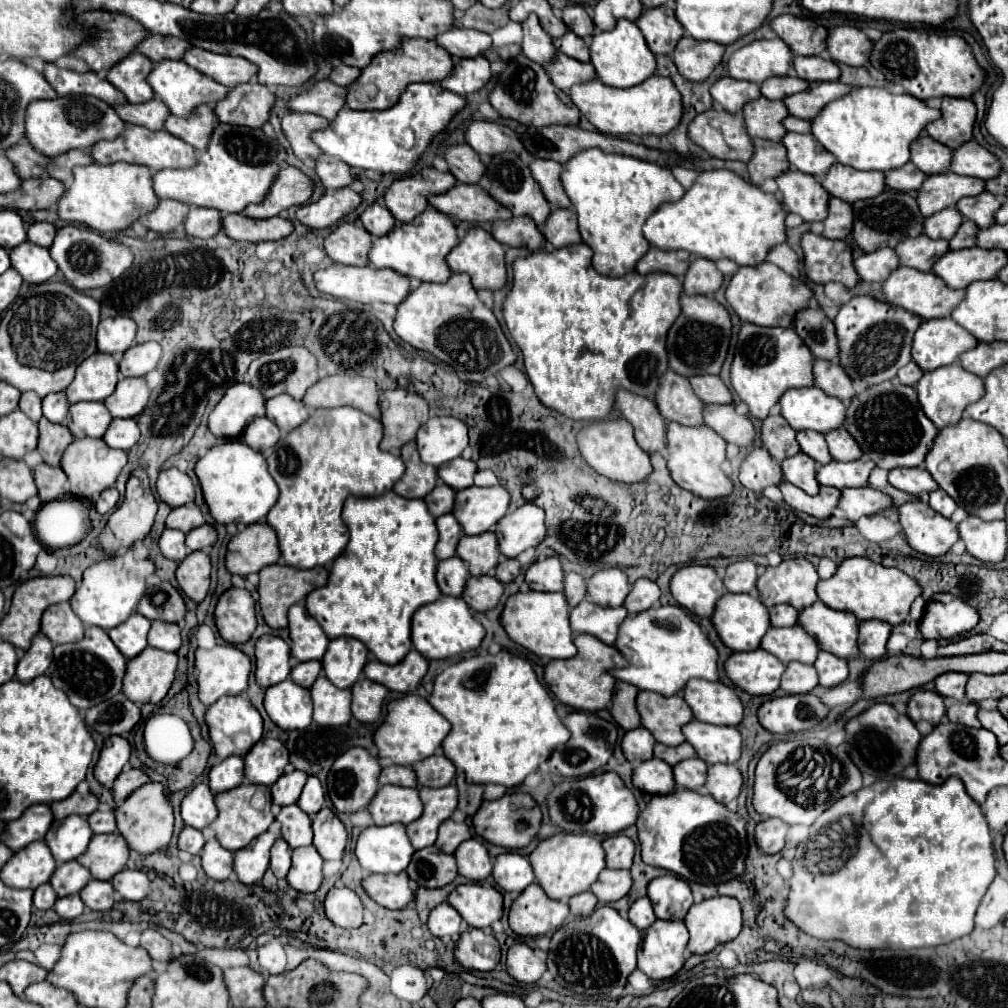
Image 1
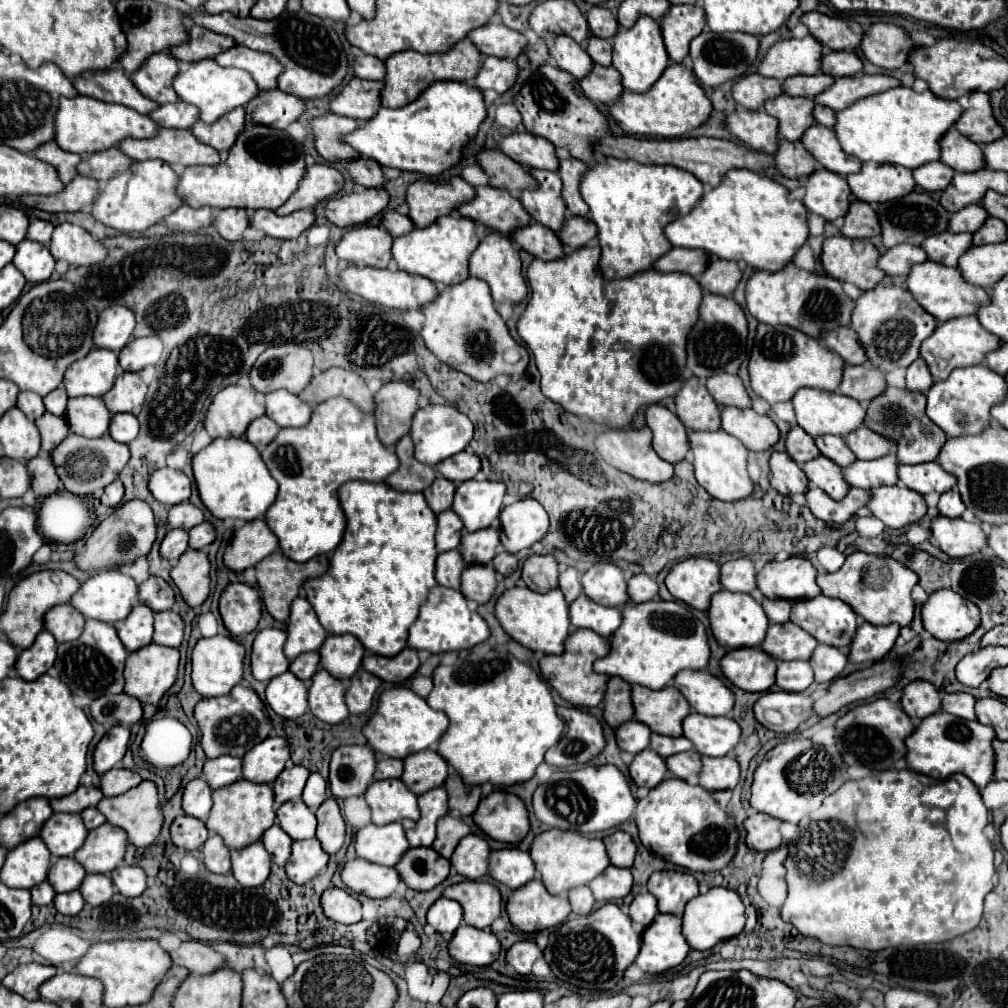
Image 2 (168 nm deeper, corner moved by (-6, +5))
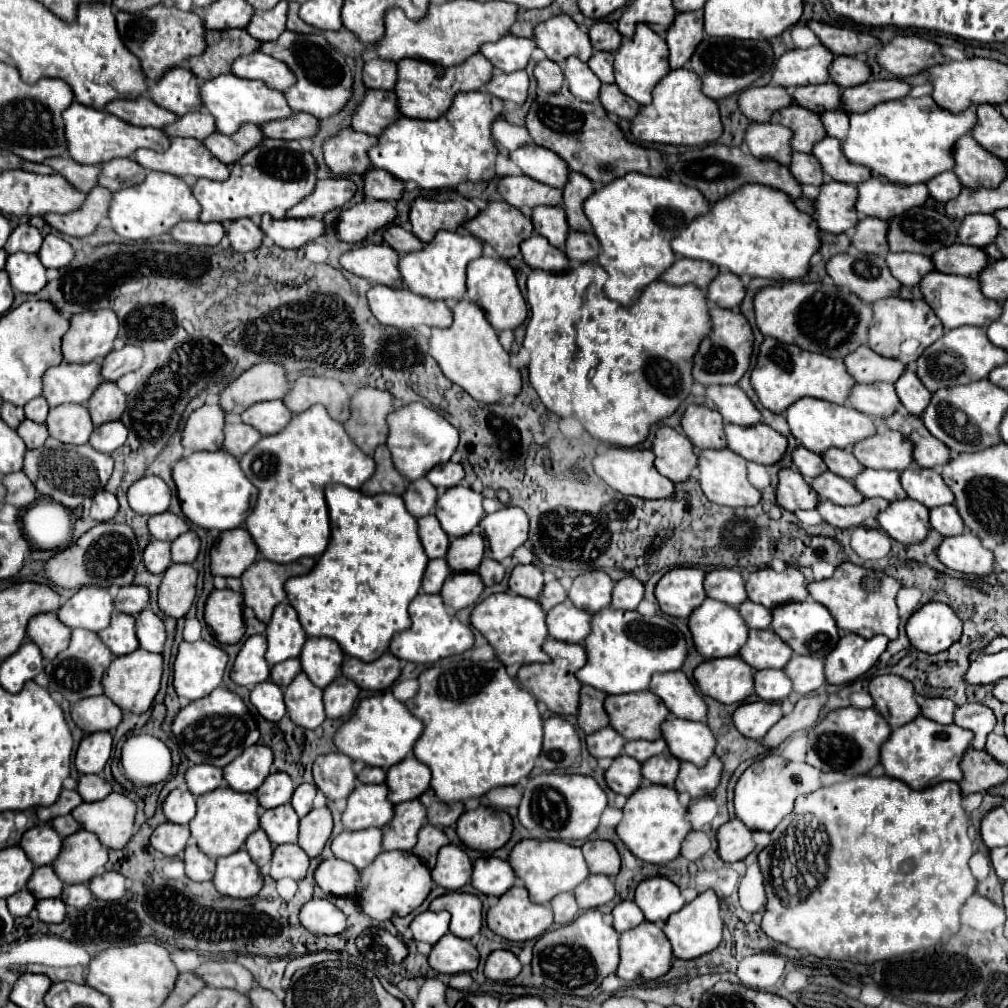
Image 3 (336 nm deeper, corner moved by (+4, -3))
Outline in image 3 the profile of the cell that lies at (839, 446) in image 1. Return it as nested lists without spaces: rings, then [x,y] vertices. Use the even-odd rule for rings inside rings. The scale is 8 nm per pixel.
[[[885,428],[885,432],[877,432],[875,436],[861,440],[859,444],[853,446],[853,454],[857,460],[861,460],[861,464],[865,468],[881,468],[881,470],[897,470],[903,472],[911,462],[913,462],[913,444],[907,436],[903,436],[901,432],[895,432],[891,428]]]

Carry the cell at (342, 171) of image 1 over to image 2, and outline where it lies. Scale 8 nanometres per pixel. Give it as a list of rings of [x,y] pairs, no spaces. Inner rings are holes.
[[[359,156],[359,158],[349,160],[347,166],[349,166],[347,168],[349,176],[359,186],[365,186],[365,188],[373,188],[375,186],[377,188],[377,186],[383,186],[383,182],[385,182],[385,178],[381,174],[381,166],[375,160]]]

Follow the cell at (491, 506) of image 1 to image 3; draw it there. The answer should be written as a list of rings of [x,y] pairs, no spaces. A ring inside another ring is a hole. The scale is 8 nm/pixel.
[[[453,486],[437,500],[437,520],[441,528],[451,536],[459,538],[479,526],[483,518],[483,496],[465,486]]]

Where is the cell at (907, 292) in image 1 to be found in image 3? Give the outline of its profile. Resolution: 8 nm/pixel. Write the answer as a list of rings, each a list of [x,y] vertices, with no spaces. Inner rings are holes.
[[[931,272],[921,280],[921,292],[925,296],[925,302],[933,308],[933,312],[937,312],[937,318],[949,330],[959,328],[959,326],[967,326],[967,324],[987,328],[987,324],[995,322],[1001,316],[1001,304],[985,298],[981,292],[979,280],[975,280],[975,278]]]

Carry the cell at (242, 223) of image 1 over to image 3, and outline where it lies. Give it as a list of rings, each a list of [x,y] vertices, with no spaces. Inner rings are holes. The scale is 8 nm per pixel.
[[[265,214],[261,224],[265,236],[269,236],[277,246],[287,250],[297,250],[303,244],[325,234],[325,222],[317,218],[271,218]]]

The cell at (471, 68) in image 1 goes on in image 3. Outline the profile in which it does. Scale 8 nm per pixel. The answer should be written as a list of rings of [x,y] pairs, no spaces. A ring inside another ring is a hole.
[[[525,70],[511,72],[511,74],[495,74],[485,90],[501,100],[511,100],[515,104],[523,104],[527,100],[529,90],[529,76]]]

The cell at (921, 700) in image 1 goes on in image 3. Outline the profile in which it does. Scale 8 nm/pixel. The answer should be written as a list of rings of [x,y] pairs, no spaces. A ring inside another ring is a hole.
[[[875,676],[869,682],[869,694],[875,702],[877,712],[887,720],[893,730],[919,716],[919,704],[913,686],[901,676]]]

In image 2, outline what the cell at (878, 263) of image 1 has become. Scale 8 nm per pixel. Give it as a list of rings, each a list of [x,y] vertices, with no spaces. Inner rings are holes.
[[[897,244],[889,248],[887,252],[881,254],[877,260],[877,266],[887,274],[887,276],[903,276],[909,272],[913,264],[925,262],[927,256],[921,246],[911,246],[911,244]]]

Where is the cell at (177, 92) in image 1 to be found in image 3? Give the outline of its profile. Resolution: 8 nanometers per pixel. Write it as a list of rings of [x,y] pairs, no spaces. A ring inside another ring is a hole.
[[[223,74],[217,76],[215,80],[205,80],[199,90],[201,90],[203,106],[215,116],[217,132],[221,134],[235,134],[247,122],[267,124],[271,120],[285,120],[293,116],[293,110],[289,108],[285,94],[281,90],[267,86],[261,80],[247,80],[235,74]]]

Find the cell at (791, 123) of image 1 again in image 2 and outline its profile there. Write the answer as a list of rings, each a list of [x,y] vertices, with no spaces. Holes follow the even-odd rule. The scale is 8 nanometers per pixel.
[[[815,106],[813,116],[815,116],[815,122],[817,122],[817,124],[833,128],[833,120],[835,120],[835,112],[833,112],[833,110],[827,110],[827,108],[821,108],[821,106]]]

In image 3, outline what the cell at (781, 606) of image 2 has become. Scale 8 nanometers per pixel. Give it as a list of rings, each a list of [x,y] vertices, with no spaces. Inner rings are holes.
[[[745,600],[741,606],[739,606],[739,614],[743,616],[745,624],[749,628],[757,628],[757,630],[765,630],[769,628],[771,624],[771,610],[769,608],[763,608],[761,604],[755,604],[751,600]]]

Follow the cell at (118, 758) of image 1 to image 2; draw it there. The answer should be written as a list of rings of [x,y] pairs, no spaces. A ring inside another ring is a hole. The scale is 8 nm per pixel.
[[[115,726],[113,730],[109,730],[95,748],[93,754],[95,772],[101,776],[111,768],[119,766],[119,762],[127,752],[127,746],[129,746],[129,730],[125,726]]]

